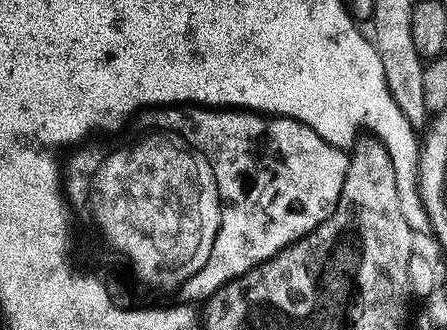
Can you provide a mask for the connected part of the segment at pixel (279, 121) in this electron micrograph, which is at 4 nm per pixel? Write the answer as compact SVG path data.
M174 106L164 109L163 133L183 154L205 160L215 184L219 210L219 222L207 260L199 270L177 284L175 296L182 305L197 306L208 302L232 280L243 278L243 274L275 258L284 248L290 248L296 240L314 232L341 201L350 157L298 120L276 114L258 114L252 110Z

